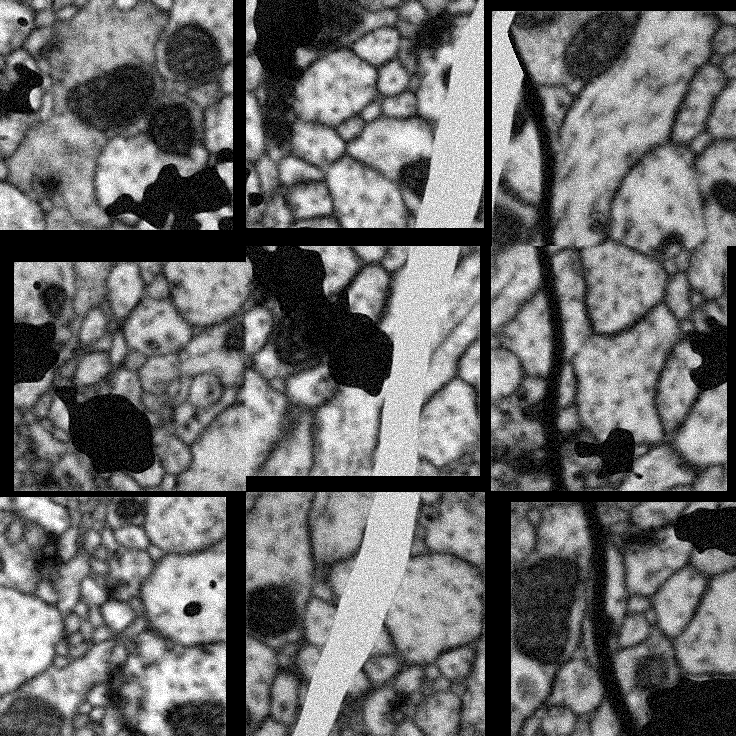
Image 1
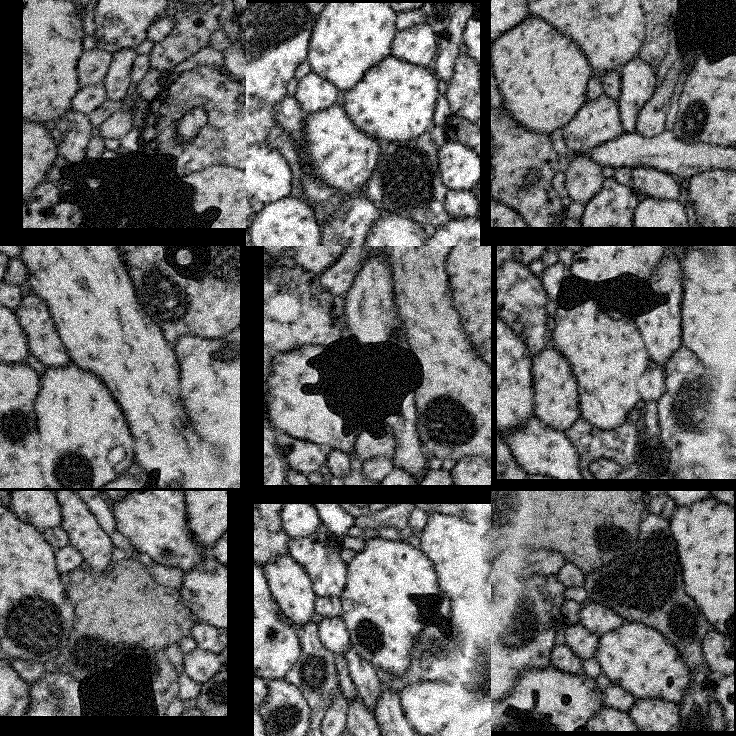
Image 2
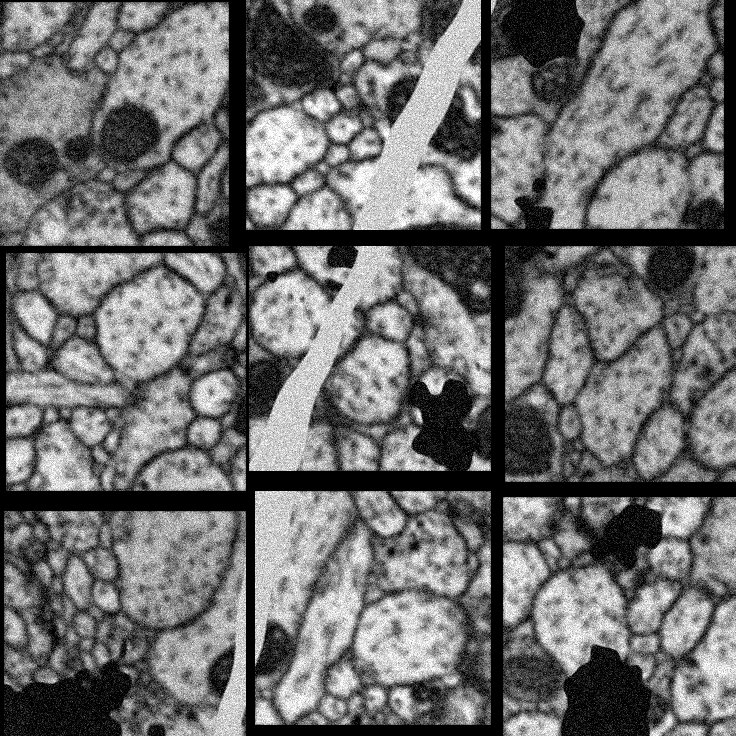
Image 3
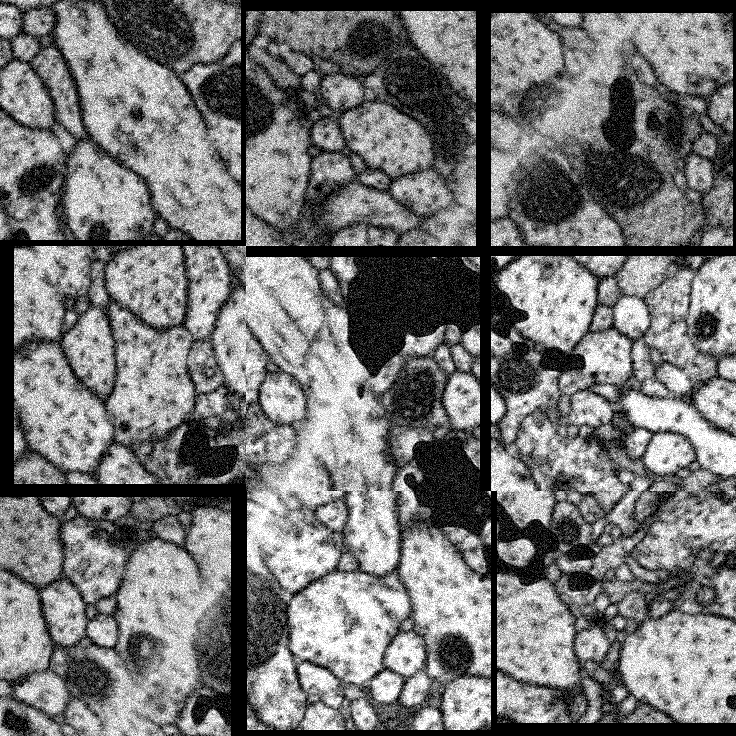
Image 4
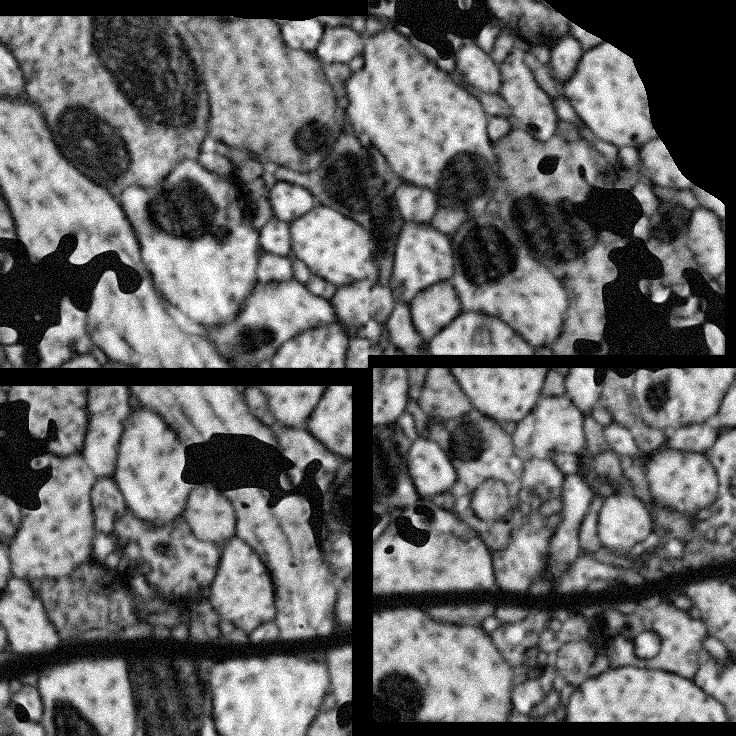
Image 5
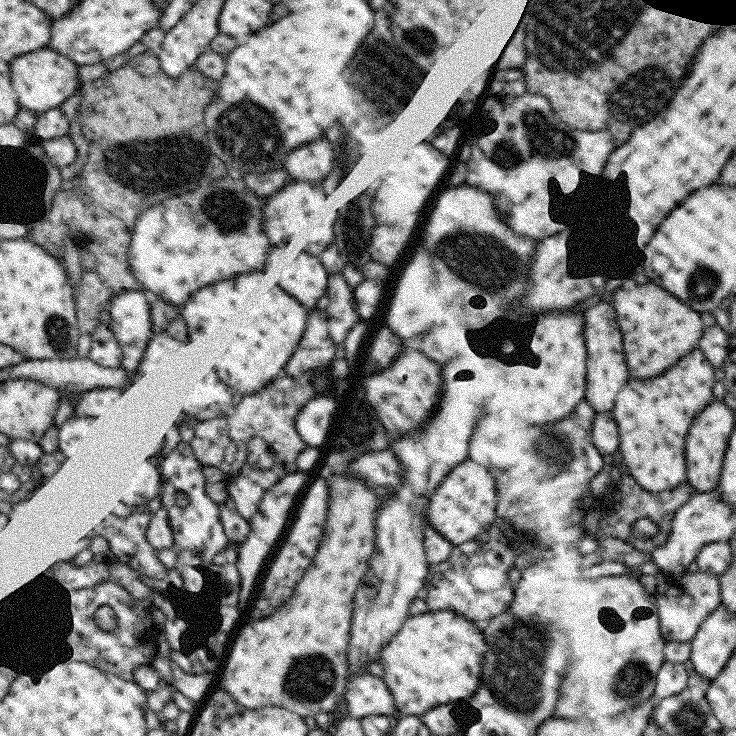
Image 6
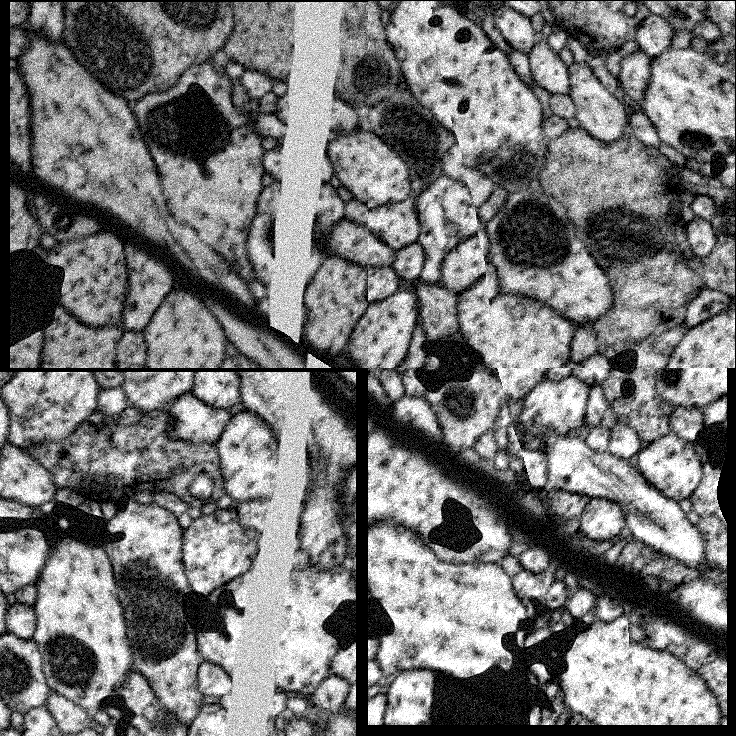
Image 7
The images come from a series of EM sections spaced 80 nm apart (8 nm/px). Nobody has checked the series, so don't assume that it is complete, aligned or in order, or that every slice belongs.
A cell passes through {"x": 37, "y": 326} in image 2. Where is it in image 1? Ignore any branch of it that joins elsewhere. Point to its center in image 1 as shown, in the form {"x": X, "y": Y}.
{"x": 692, "y": 117}

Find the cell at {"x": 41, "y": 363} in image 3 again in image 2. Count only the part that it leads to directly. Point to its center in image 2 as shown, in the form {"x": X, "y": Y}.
{"x": 651, "y": 121}

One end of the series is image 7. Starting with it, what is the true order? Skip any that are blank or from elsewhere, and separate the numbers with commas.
7, 4, 5, 1, 6, 2, 3

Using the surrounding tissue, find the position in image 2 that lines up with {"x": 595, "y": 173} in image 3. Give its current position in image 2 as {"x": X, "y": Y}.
{"x": 123, "y": 390}

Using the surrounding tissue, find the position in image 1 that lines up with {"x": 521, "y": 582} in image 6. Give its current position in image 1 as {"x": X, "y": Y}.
{"x": 546, "y": 526}

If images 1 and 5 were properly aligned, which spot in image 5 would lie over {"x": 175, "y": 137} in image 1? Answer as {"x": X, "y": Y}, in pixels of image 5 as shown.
{"x": 486, "y": 267}

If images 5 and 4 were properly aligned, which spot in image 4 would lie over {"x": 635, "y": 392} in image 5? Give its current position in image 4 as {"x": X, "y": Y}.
{"x": 682, "y": 330}

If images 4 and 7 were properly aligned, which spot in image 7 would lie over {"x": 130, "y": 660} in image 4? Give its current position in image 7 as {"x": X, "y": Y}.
{"x": 41, "y": 649}

